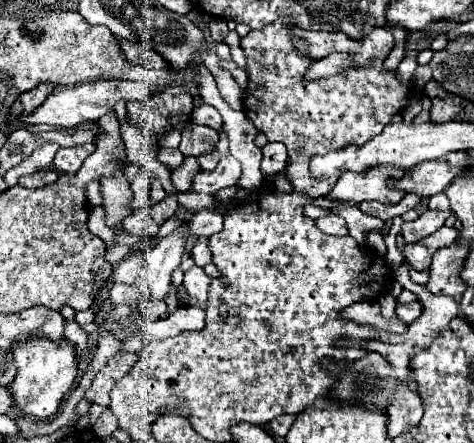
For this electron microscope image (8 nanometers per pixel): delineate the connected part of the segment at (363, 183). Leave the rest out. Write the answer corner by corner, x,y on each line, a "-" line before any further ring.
382,165
382,169
370,169
366,177
358,177
356,173
344,173
326,199
342,199
354,203
380,201
384,205
396,205
400,203
404,193
388,187
388,179
400,179
404,173
406,169
394,169
394,165

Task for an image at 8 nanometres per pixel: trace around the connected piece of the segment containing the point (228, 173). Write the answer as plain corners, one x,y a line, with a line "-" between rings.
228,153
220,157
218,167
212,173
198,173
192,181
192,189
206,189
208,193
216,193
218,189
236,185
240,175
242,175
240,161

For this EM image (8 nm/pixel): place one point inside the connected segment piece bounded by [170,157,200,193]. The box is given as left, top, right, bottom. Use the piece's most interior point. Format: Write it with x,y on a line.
180,177

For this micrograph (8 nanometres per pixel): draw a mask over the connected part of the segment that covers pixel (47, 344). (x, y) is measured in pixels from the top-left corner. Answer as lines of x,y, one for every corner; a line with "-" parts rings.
32,335
26,341
18,341
14,345
14,359
16,359
16,367
18,367
18,375
14,379
14,383
10,385
12,397
14,397
14,405
32,419
50,419
52,415
56,415
64,395
68,393
68,389
72,387
76,373
78,373
78,359
76,359
76,347
68,341
52,341
48,337
40,337
40,335

